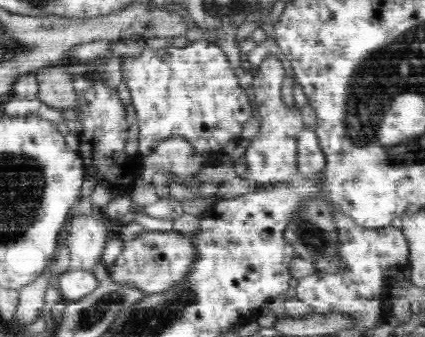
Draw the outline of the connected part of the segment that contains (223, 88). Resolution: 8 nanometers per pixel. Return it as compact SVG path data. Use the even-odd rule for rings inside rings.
M201 39L199 41L195 41L195 43L191 43L185 47L176 48L176 47L168 47L161 49L152 49L148 46L142 51L139 57L126 57L124 56L124 60L122 61L122 72L123 72L123 81L126 83L129 88L129 92L131 92L131 100L133 106L135 106L135 112L138 117L139 123L139 149L138 151L144 156L149 155L156 147L160 141L166 140L168 137L173 136L181 136L183 138L187 138L191 144L193 144L193 148L195 148L195 152L197 154L203 154L204 156L213 157L216 152L221 151L224 145L227 145L230 141L241 138L241 129L243 129L243 123L245 123L254 112L254 105L252 102L252 95L249 91L245 91L243 87L239 84L237 80L237 75L235 74L235 70L231 67L231 63L227 60L227 56L225 52L217 46L215 43L211 43L211 41L207 39Z

